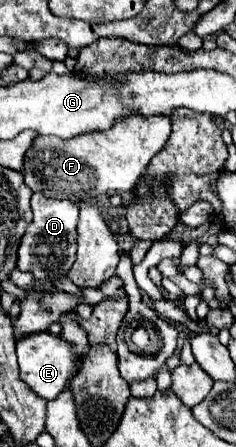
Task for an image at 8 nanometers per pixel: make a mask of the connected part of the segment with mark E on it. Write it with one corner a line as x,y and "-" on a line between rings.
49,331
33,333
29,337
23,337
17,341
17,360
21,379
31,387
33,393
39,397
51,401
55,399
63,389
67,389
71,377
77,373
77,355
71,343
61,339
61,335
53,335

